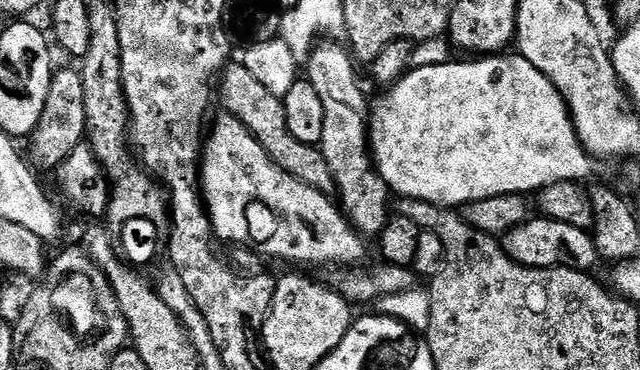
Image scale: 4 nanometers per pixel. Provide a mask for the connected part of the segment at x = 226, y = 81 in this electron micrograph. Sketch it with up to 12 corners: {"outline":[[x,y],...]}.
{"outline":[[235,60],[217,98],[289,176],[335,194],[319,146],[289,132],[283,99]]}

